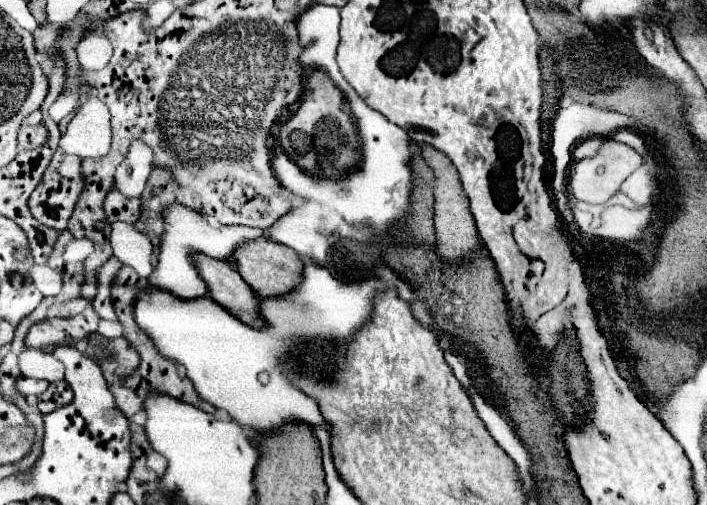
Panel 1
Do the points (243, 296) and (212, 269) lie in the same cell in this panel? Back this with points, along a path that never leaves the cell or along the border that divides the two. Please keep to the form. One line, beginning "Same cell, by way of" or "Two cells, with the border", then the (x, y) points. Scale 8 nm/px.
Same cell, by way of (228, 280)

